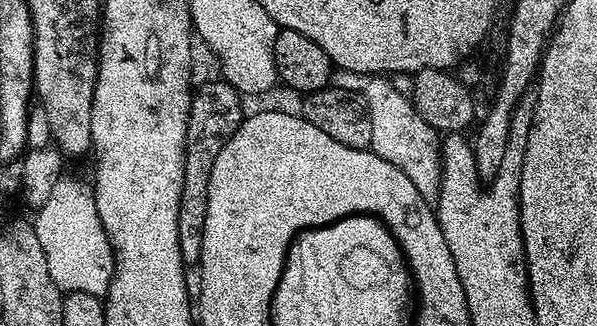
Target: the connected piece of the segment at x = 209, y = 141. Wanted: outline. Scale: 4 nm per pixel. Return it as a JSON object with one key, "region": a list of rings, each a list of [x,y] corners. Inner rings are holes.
{"region":[[[221,78],[197,85],[190,97],[190,113],[186,123],[186,149],[184,150],[184,186],[180,190],[180,218],[176,234],[180,242],[182,263],[197,265],[204,246],[204,218],[208,214],[208,181],[212,178],[212,165],[224,150],[224,142],[236,134],[244,119],[243,97],[231,84]]]}

